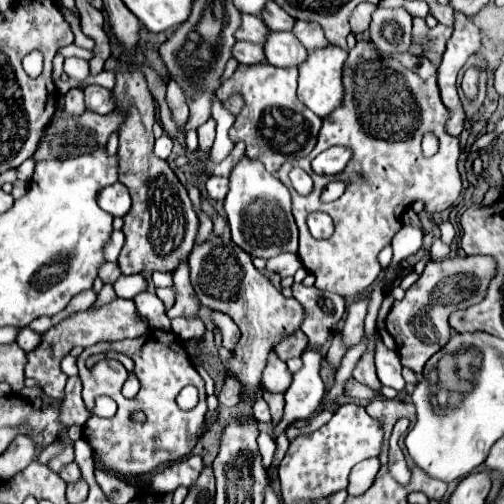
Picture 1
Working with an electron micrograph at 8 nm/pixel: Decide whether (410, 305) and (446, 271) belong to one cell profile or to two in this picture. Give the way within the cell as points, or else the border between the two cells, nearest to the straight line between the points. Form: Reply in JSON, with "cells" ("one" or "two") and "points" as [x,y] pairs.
{"cells":"one","points":[[412,298]]}

